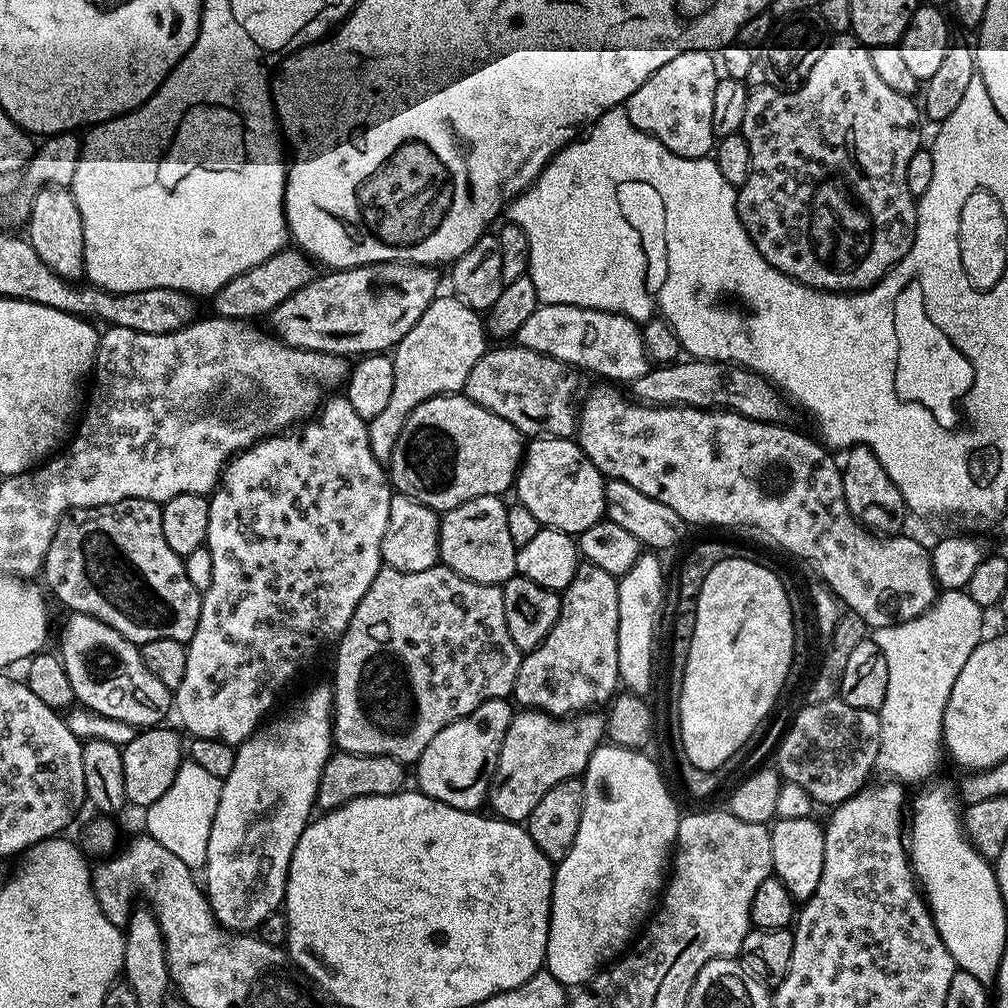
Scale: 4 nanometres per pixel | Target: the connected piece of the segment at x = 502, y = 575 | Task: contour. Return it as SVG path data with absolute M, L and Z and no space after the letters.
M499 496L470 498L470 502L462 502L462 506L443 513L440 516L439 563L467 580L503 586L511 576L517 575L517 547L514 538L510 538L507 513L508 504Z

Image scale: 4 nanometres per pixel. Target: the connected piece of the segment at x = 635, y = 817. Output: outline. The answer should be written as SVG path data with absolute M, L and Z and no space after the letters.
M608 742L597 748L583 774L582 822L574 846L570 846L570 854L566 854L566 858L554 868L552 913L544 955L546 970L566 986L583 986L597 972L613 963L653 915L665 887L666 869L676 847L682 812L676 809L676 800L668 793L668 784L659 766L648 754L644 750L620 748Z

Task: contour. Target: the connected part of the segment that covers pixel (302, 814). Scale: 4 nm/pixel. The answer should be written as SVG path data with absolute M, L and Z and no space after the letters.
M320 684L310 689L301 698L300 704L294 705L285 716L261 723L236 748L234 766L220 785L218 810L210 826L210 842L206 850L206 895L216 921L233 933L248 934L259 929L263 921L284 903L290 858L294 854L294 846L298 846L302 830L313 819L322 770L334 751L332 693L329 685L327 688Z

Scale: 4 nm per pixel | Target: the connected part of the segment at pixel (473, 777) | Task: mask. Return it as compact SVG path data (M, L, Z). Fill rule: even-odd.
M507 699L487 700L478 706L478 710L438 730L430 746L426 746L416 759L415 787L438 802L446 802L446 806L467 812L479 809L479 804L483 805L488 799L488 787L496 773L502 742L506 738L506 730L510 730L514 708L508 703Z

